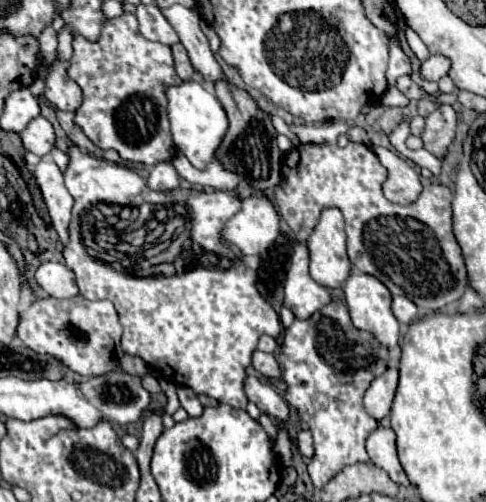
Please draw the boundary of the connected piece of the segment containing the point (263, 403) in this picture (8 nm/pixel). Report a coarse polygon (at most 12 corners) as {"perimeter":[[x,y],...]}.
{"perimeter":[[255,377],[245,385],[249,401],[285,425],[287,403]]}

